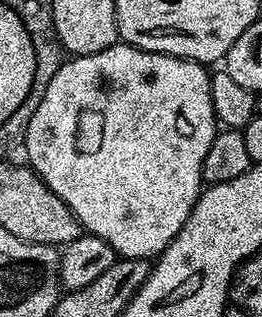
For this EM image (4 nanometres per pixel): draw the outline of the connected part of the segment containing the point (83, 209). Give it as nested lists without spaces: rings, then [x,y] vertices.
[[[117,42],[111,44],[106,50],[95,52],[89,56],[72,56],[65,59],[60,69],[51,79],[46,88],[45,97],[39,103],[34,118],[30,121],[28,133],[25,136],[23,151],[28,151],[27,163],[38,173],[70,206],[70,210],[80,220],[80,227],[85,233],[102,238],[116,251],[117,257],[126,259],[142,259],[159,257],[178,230],[186,222],[186,218],[192,212],[193,206],[200,198],[202,191],[202,162],[206,162],[206,152],[210,150],[210,142],[214,142],[218,131],[218,121],[214,114],[210,86],[212,78],[209,69],[196,60],[183,60],[180,56],[167,56],[161,52],[147,52],[136,48],[133,44]]]

